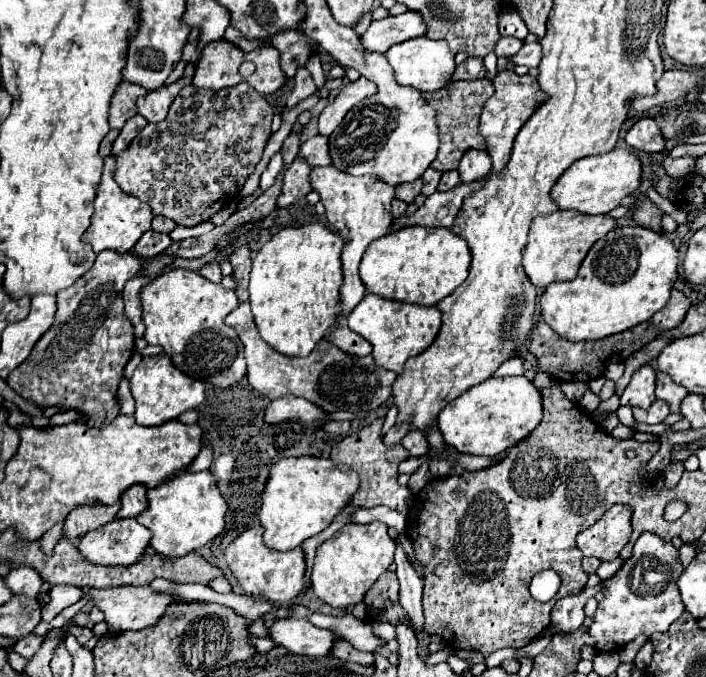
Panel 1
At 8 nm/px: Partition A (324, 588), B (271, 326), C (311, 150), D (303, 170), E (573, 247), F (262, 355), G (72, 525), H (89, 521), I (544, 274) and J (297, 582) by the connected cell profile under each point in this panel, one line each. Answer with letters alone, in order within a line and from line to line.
A
B
C
D
E I
F
G H
J

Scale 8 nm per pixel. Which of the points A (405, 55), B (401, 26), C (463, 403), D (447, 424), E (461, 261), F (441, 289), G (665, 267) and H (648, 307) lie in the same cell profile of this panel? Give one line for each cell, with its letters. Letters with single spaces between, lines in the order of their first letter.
A
B
C D
E F
G H

